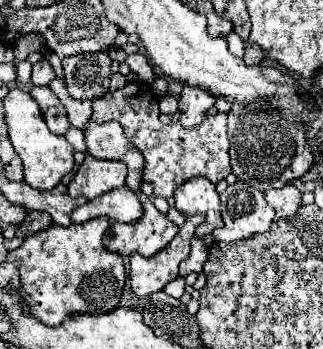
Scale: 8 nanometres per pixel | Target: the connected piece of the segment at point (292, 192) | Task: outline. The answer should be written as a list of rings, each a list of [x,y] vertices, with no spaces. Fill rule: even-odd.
[[[286,184],[278,190],[268,190],[264,194],[266,202],[276,210],[276,216],[274,220],[280,220],[280,218],[290,218],[296,214],[296,210],[302,206],[302,194],[296,186],[292,184]]]

